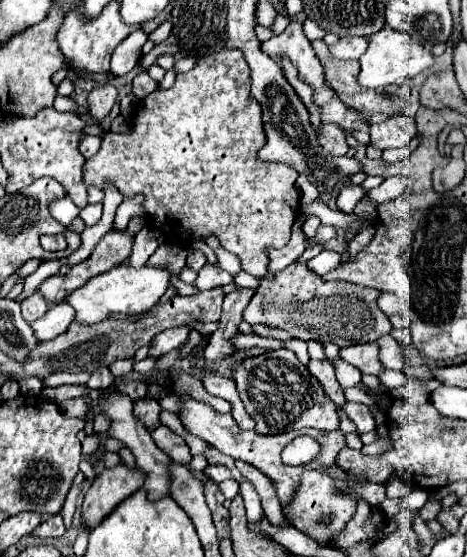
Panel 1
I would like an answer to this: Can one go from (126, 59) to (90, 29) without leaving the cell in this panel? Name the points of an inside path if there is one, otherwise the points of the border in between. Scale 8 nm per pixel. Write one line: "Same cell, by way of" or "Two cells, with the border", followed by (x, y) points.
Two cells, with the border (110, 71), (110, 59), (115, 48), (131, 32), (140, 29)

